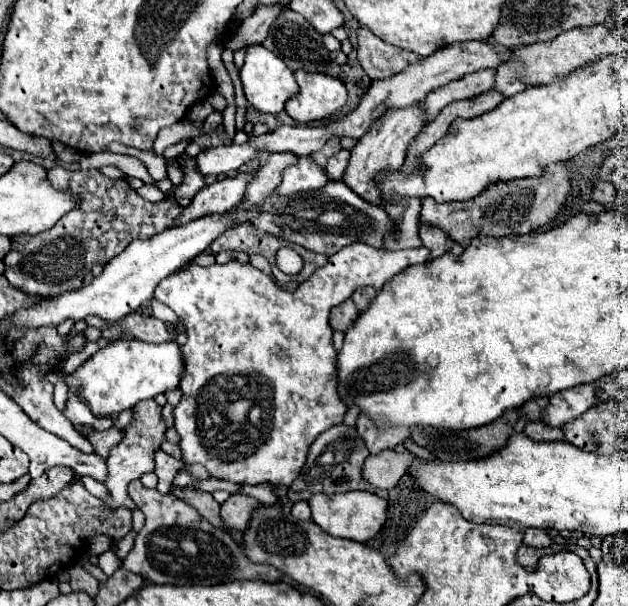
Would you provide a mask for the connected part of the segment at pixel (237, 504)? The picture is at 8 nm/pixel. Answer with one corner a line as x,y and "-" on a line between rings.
243,493
239,495
231,495
223,505
221,505
221,521
225,525
225,529
231,529
231,531
245,531
247,523
249,523
249,515
251,515
251,507
257,507
261,505
257,499
253,497
247,497

